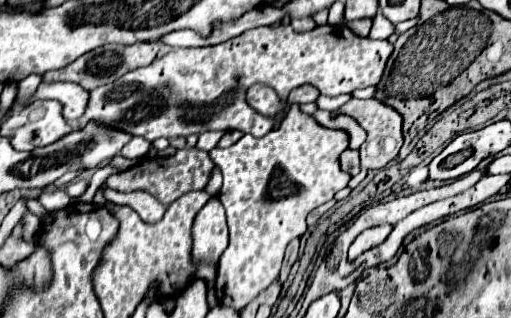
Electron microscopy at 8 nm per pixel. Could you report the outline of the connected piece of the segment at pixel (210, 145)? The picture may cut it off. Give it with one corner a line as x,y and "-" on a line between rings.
202,132
198,136
198,142
196,142
196,148
209,152
217,146
218,140
222,138
222,132

